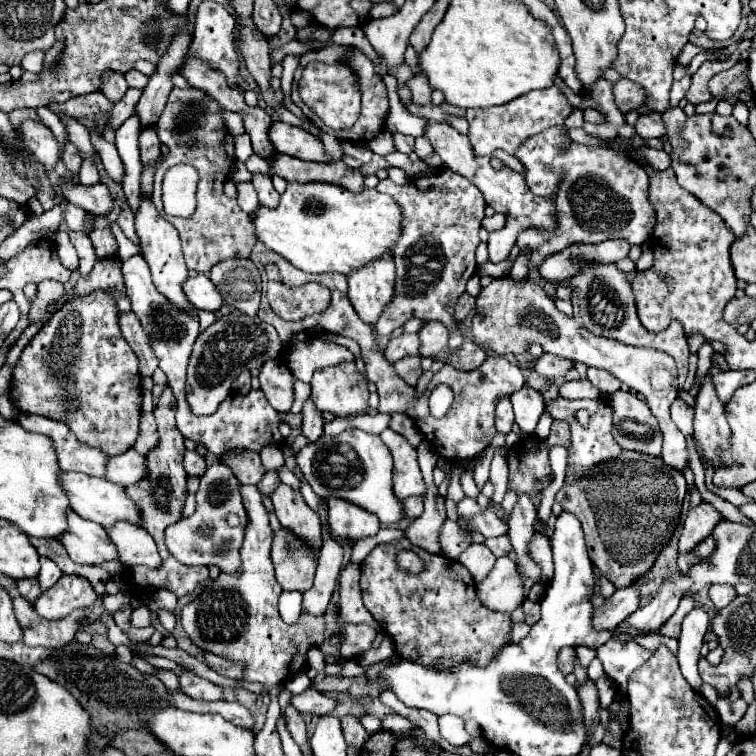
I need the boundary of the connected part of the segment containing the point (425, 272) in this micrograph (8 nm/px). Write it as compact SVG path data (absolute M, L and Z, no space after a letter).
M443 168L441 172L413 180L407 186L397 186L389 178L377 184L379 192L393 196L401 206L401 236L393 246L397 268L393 300L387 304L379 320L371 326L375 336L389 336L409 318L439 320L449 328L449 346L457 348L463 342L461 324L455 320L455 304L465 292L467 280L477 270L475 248L479 246L479 230L485 210L483 194L463 176Z

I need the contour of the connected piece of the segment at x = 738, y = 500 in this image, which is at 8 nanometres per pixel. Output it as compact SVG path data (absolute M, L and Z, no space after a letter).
M712 482L707 483L706 486L709 490L718 494L736 507L753 501L751 498L745 496L739 489L719 488L713 485Z

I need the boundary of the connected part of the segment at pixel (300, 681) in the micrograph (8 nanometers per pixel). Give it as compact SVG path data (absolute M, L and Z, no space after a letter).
M304 672L297 673L285 682L285 688L288 689L292 695L302 693L312 684L309 677Z

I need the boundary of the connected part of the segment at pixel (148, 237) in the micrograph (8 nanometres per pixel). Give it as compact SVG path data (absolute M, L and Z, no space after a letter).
M141 196L141 204L139 204L137 214L135 214L135 230L137 230L137 236L141 240L143 258L145 258L145 262L151 268L153 284L157 286L157 290L161 294L165 294L169 298L169 302L173 302L177 308L181 308L181 310L185 310L189 314L195 314L193 306L187 302L187 298L185 298L185 294L181 290L181 284L187 278L187 266L185 266L183 254L181 254L179 234L177 234L177 230L167 220L161 218L161 214L157 212L157 208L155 208L155 204L153 204L151 198Z

